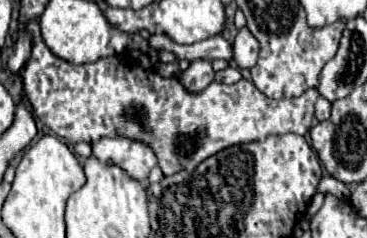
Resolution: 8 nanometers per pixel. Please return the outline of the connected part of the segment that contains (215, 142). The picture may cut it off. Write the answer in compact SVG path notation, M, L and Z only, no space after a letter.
M31 19L27 23L27 33L31 35L31 57L27 59L19 75L23 79L23 91L35 117L55 135L63 137L69 145L75 145L79 141L95 143L101 137L127 137L147 143L157 155L157 163L163 175L173 175L177 171L191 173L207 157L239 143L261 141L269 135L283 135L283 133L305 135L313 123L313 103L319 97L315 89L309 89L301 97L293 99L269 99L261 91L257 91L257 87L251 81L241 79L233 85L213 81L203 91L191 93L181 85L179 79L175 77L167 79L153 69L143 69L139 61L131 57L115 55L99 59L89 65L73 65L69 61L63 61L55 57L43 43L39 35L39 19Z

